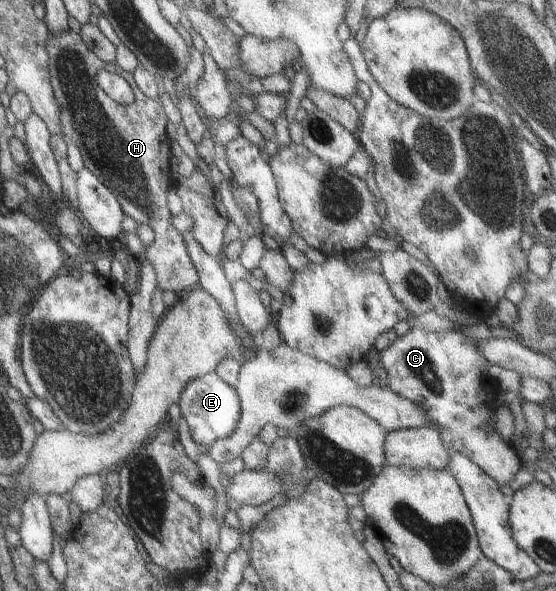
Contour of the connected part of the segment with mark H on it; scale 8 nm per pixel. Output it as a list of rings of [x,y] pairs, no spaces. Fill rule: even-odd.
[[[68,30],[68,31],[61,31],[61,33],[57,33],[57,35],[47,35],[47,39],[45,39],[45,47],[43,47],[43,49],[45,49],[45,53],[47,53],[47,73],[49,73],[49,85],[51,85],[51,89],[53,89],[53,97],[55,97],[55,101],[57,101],[57,107],[59,107],[59,129],[61,129],[61,135],[65,135],[65,137],[67,137],[67,139],[69,139],[69,141],[70,141],[70,142],[73,142],[73,144],[74,144],[74,145],[75,145],[75,146],[76,146],[76,147],[77,147],[77,148],[78,148],[78,149],[79,149],[79,152],[80,152],[80,153],[81,153],[81,158],[82,158],[82,159],[83,159],[83,167],[85,167],[85,169],[87,169],[87,170],[89,170],[89,171],[90,171],[90,173],[91,173],[91,174],[92,174],[92,175],[95,175],[95,177],[97,177],[97,178],[98,178],[98,179],[99,179],[99,180],[100,180],[100,181],[101,181],[101,182],[102,182],[102,183],[103,183],[103,185],[105,185],[105,187],[107,187],[107,189],[109,189],[109,191],[111,191],[111,193],[113,193],[113,195],[115,195],[115,199],[117,199],[117,203],[119,203],[119,206],[120,206],[120,207],[121,207],[121,211],[123,211],[123,214],[124,214],[124,215],[126,215],[126,216],[129,216],[129,217],[130,217],[130,218],[131,218],[131,219],[132,219],[132,220],[133,220],[133,221],[135,221],[135,222],[137,222],[137,223],[140,223],[140,224],[149,224],[149,227],[150,227],[150,229],[151,229],[151,230],[152,230],[152,233],[153,233],[153,234],[154,234],[154,237],[153,237],[153,240],[152,240],[152,241],[151,241],[151,242],[150,242],[150,243],[149,243],[149,244],[147,244],[147,245],[146,245],[146,247],[145,247],[145,249],[146,249],[146,250],[145,250],[145,251],[144,251],[144,252],[143,252],[143,254],[142,254],[142,255],[141,255],[141,258],[140,258],[140,259],[139,259],[139,260],[145,260],[145,261],[147,261],[147,263],[149,263],[149,265],[151,265],[151,267],[153,267],[153,271],[155,271],[155,277],[156,277],[156,285],[157,285],[157,287],[159,287],[159,289],[161,289],[161,290],[162,290],[162,291],[172,291],[172,292],[173,292],[173,293],[174,293],[174,294],[175,294],[175,295],[177,295],[177,296],[178,296],[178,295],[180,295],[180,294],[182,294],[182,293],[185,293],[185,292],[186,292],[186,291],[187,291],[187,290],[188,290],[188,289],[189,289],[189,288],[190,288],[190,287],[192,287],[192,286],[193,286],[193,285],[195,285],[195,284],[197,284],[197,283],[198,283],[198,276],[197,276],[197,273],[196,273],[196,270],[195,270],[195,269],[194,269],[194,268],[193,268],[193,265],[192,265],[192,264],[191,264],[191,261],[190,261],[190,260],[189,260],[189,257],[188,257],[188,256],[187,256],[187,251],[186,251],[186,248],[185,248],[185,245],[184,245],[184,242],[183,242],[183,239],[182,239],[182,235],[181,235],[181,234],[179,234],[179,233],[177,233],[177,231],[175,231],[175,229],[173,229],[173,227],[169,227],[169,217],[170,217],[170,213],[169,213],[169,212],[168,212],[168,211],[167,211],[167,209],[166,209],[166,208],[165,208],[165,205],[166,205],[166,203],[165,203],[165,201],[166,201],[166,196],[167,196],[167,195],[168,195],[168,191],[169,191],[169,190],[170,190],[170,189],[172,189],[172,176],[170,176],[170,174],[169,174],[169,170],[168,170],[168,166],[169,166],[169,158],[170,158],[170,157],[171,157],[171,154],[170,154],[170,141],[169,141],[169,140],[168,140],[168,138],[167,138],[167,137],[166,137],[166,132],[165,132],[165,126],[166,126],[166,124],[167,124],[167,123],[168,123],[168,121],[167,121],[167,119],[166,119],[166,116],[165,116],[165,115],[164,115],[164,111],[163,111],[163,109],[162,109],[162,106],[161,106],[161,104],[160,104],[160,102],[159,102],[159,100],[158,100],[158,99],[148,99],[148,98],[147,98],[147,97],[145,97],[145,95],[142,95],[142,94],[141,94],[141,93],[140,93],[140,92],[139,92],[139,91],[138,91],[138,89],[137,89],[137,88],[136,88],[136,87],[134,87],[134,84],[133,84],[133,79],[132,79],[132,78],[131,78],[131,73],[126,73],[126,72],[125,72],[125,71],[122,71],[122,70],[121,70],[121,69],[119,69],[119,67],[117,67],[117,65],[115,65],[115,63],[114,63],[114,62],[108,62],[108,63],[105,63],[105,61],[101,61],[101,59],[98,59],[98,58],[97,58],[97,57],[96,57],[96,56],[95,56],[95,55],[93,55],[93,53],[91,53],[91,51],[89,51],[89,49],[86,49],[86,47],[85,47],[85,45],[83,45],[83,41],[81,41],[81,37],[79,37],[79,35],[78,35],[78,34],[77,34],[77,33],[74,33],[74,32],[73,32],[73,31],[70,31],[70,30]],[[84,67],[103,67],[103,68],[104,68],[104,70],[106,70],[106,71],[109,71],[109,72],[114,72],[114,73],[115,73],[115,74],[116,74],[116,75],[119,75],[119,77],[121,77],[121,78],[122,78],[122,79],[123,79],[123,80],[124,80],[124,81],[127,81],[127,83],[129,83],[129,85],[130,85],[130,86],[132,86],[132,87],[134,87],[134,88],[133,88],[133,94],[134,94],[134,99],[133,99],[133,101],[131,101],[131,103],[129,103],[129,104],[119,104],[119,103],[116,103],[116,102],[115,102],[115,101],[112,101],[112,100],[111,100],[111,99],[110,99],[110,98],[109,98],[109,97],[107,97],[107,95],[105,95],[105,93],[103,93],[103,91],[101,91],[101,89],[99,89],[99,87],[98,87],[98,86],[97,86],[97,85],[96,85],[96,84],[95,84],[95,81],[94,81],[94,79],[93,79],[93,77],[89,77],[89,75],[87,75],[87,74],[86,74],[86,71],[85,71],[85,69],[84,69]]]

